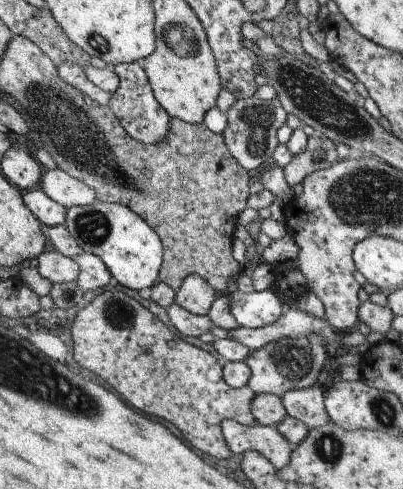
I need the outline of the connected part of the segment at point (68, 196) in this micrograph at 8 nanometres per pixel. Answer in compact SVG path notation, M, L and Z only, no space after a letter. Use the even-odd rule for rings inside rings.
M61 168L44 169L39 187L49 199L60 203L65 209L93 203L96 195L93 189L77 178L71 177Z

